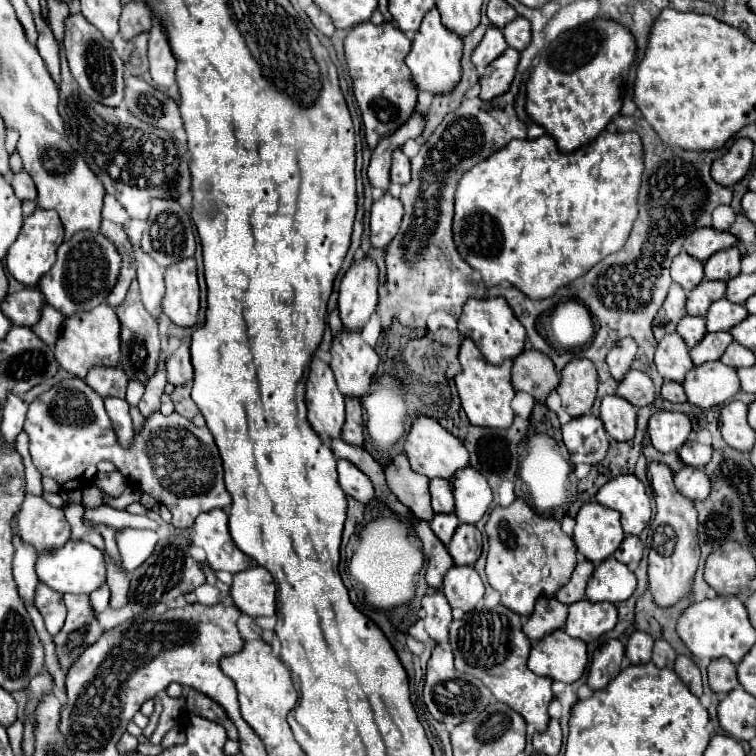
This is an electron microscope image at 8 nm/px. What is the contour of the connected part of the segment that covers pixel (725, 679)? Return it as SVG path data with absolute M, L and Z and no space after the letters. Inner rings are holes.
M713 659L707 667L707 679L709 679L709 687L715 693L729 693L739 685L737 669L729 659Z

